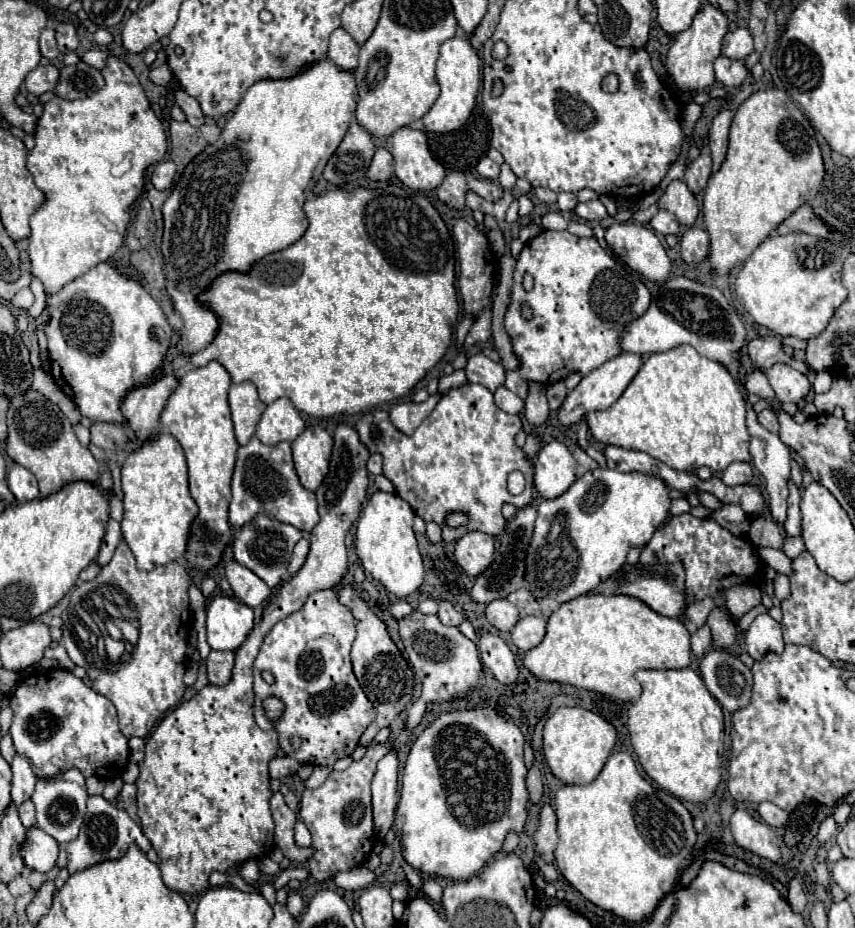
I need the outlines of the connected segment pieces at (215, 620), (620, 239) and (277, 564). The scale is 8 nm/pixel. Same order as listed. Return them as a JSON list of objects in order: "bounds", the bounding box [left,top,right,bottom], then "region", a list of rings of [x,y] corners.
[{"bounds":[207,596,253,650],"region":[[[213,596],[207,602],[207,642],[213,650],[237,650],[253,628],[253,610],[229,596]]]},{"bounds":[605,222,671,282],"region":[[[631,222],[613,224],[605,230],[605,240],[617,258],[645,278],[663,282],[669,276],[671,260],[651,228]]]},{"bounds":[233,514,301,588],"region":[[[257,514],[249,524],[239,528],[233,538],[233,556],[235,560],[255,572],[269,588],[275,588],[287,576],[287,564],[295,544],[301,540],[301,530],[291,524],[283,524],[265,514]]]}]

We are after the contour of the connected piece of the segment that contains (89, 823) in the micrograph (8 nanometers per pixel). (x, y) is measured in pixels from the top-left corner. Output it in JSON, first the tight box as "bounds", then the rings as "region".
{"bounds":[67,796,151,874],"region":[[[89,796],[83,828],[87,828],[87,830],[81,830],[77,840],[67,844],[67,868],[71,874],[81,868],[93,866],[101,860],[121,858],[131,842],[137,842],[143,852],[149,852],[149,848],[151,848],[151,842],[141,832],[141,828],[129,818],[129,814],[123,808],[117,808],[113,802],[105,800],[103,796]]]}

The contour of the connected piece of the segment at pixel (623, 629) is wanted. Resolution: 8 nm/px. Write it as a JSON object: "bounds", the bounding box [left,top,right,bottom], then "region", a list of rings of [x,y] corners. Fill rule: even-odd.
{"bounds":[523,594,691,702],"region":[[[585,594],[571,602],[565,602],[551,614],[547,620],[547,634],[539,646],[529,650],[523,658],[523,664],[539,678],[553,680],[561,684],[571,684],[577,688],[601,692],[605,696],[629,702],[637,700],[642,687],[635,680],[635,672],[641,668],[687,668],[691,664],[691,634],[677,618],[667,618],[653,612],[645,602],[625,596],[625,594]]]}

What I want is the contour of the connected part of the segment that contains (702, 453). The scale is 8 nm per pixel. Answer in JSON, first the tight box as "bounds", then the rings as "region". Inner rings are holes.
{"bounds":[585,346,751,472],"region":[[[677,346],[677,348],[671,348],[667,352],[657,352],[657,354],[649,354],[649,358],[645,360],[645,364],[641,366],[641,370],[637,372],[637,376],[631,380],[631,384],[627,386],[627,390],[621,394],[621,398],[607,410],[597,410],[597,412],[589,412],[585,416],[587,424],[589,424],[589,430],[593,434],[595,440],[603,442],[605,446],[613,444],[613,446],[621,446],[621,448],[627,448],[627,450],[641,450],[641,452],[647,452],[649,456],[657,458],[659,462],[667,464],[669,468],[673,470],[683,470],[683,472],[695,472],[695,468],[701,468],[701,466],[707,466],[711,468],[711,472],[723,472],[731,462],[749,462],[751,460],[751,454],[749,454],[749,432],[747,432],[747,424],[745,424],[745,416],[747,416],[747,402],[745,402],[745,392],[741,388],[741,384],[737,384],[737,380],[729,374],[729,370],[715,362],[715,360],[709,360],[705,356],[701,356],[695,348],[691,346]]]}

